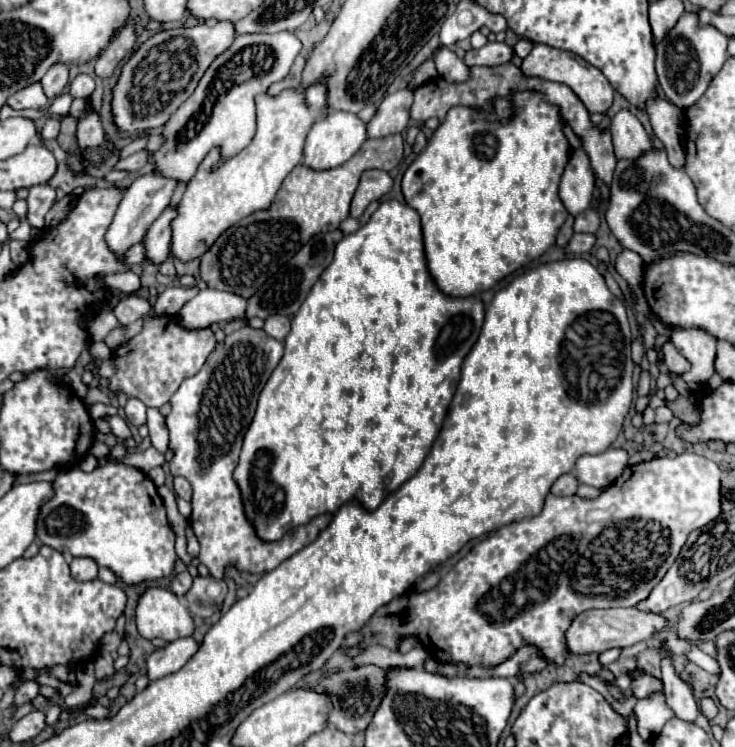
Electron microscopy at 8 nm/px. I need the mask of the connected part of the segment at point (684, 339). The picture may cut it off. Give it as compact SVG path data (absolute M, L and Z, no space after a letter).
M677 328L671 332L671 342L673 346L691 362L691 370L683 374L683 380L691 390L705 388L707 380L715 374L715 344L717 340L697 328L683 330Z

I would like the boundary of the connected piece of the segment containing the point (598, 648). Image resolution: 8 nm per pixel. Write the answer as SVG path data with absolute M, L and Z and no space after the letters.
M607 608L607 610L589 610L581 612L565 632L567 646L573 654L589 654L589 652L605 652L609 648L625 648L635 642L647 640L655 636L657 632L663 630L665 618L661 614L651 614L651 612L641 612L637 608Z

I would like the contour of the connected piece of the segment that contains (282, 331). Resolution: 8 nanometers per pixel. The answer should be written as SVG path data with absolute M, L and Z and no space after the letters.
M277 314L277 316L269 316L269 320L265 320L263 330L265 330L269 336L273 336L275 340L283 340L283 338L289 334L289 326L291 326L289 318Z

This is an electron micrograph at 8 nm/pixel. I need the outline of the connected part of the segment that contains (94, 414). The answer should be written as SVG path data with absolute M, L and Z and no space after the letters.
M96 403L92 405L89 410L90 416L93 420L103 417L105 415L116 415L118 412L117 408L113 406L107 406L103 403Z

